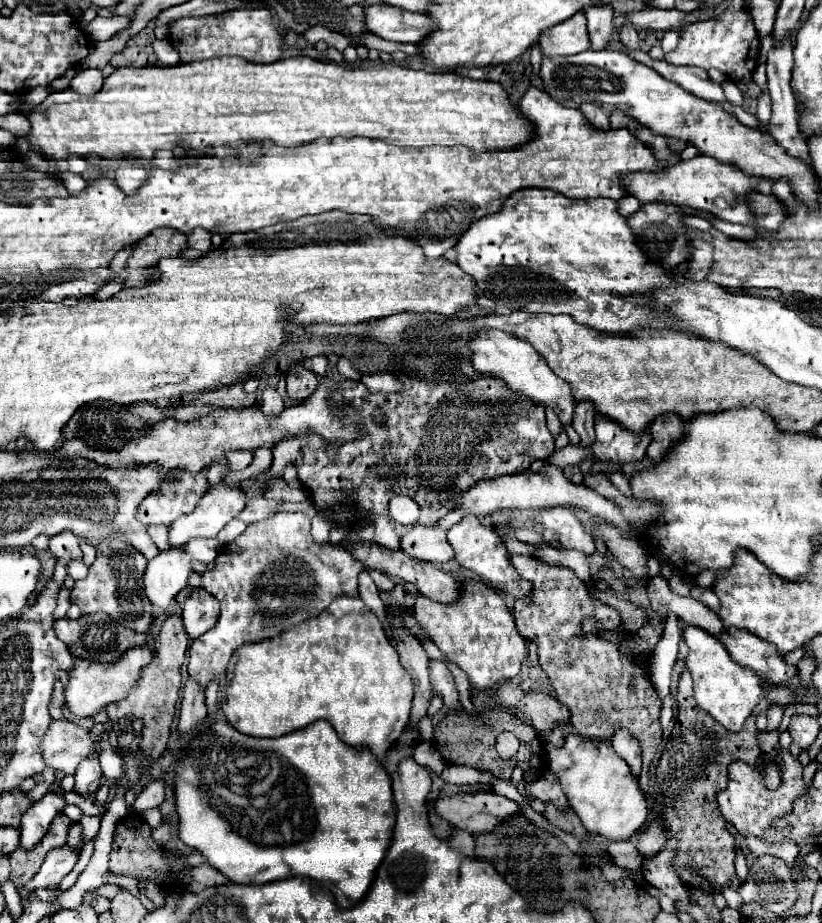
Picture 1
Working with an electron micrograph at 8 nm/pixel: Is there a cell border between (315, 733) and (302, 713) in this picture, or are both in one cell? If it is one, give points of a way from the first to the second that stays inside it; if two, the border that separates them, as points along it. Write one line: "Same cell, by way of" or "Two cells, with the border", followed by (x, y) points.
Two cells, with the border (271, 738), (279, 738), (280, 736), (291, 734), (318, 720), (327, 720), (338, 733), (339, 739), (353, 746)

